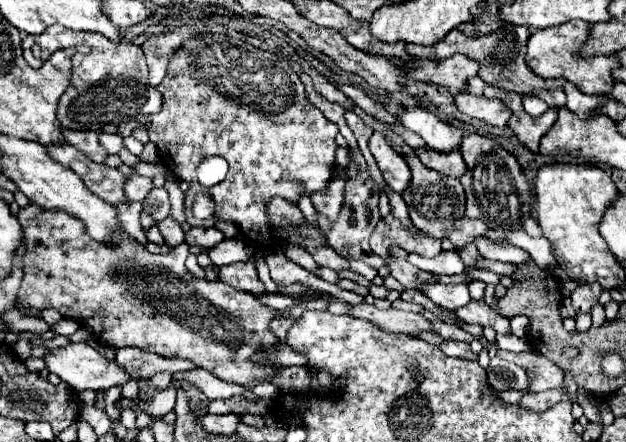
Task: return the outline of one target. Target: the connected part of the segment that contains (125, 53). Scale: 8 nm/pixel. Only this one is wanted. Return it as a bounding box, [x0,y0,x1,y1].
[23,24,163,132]

